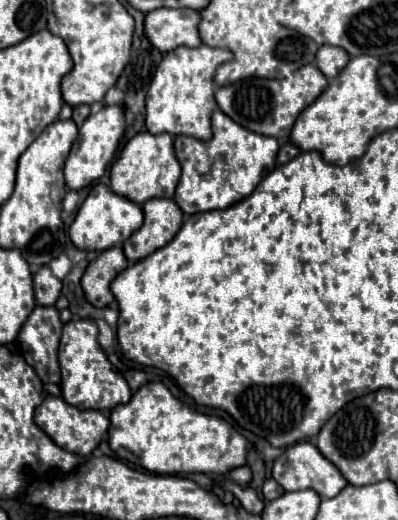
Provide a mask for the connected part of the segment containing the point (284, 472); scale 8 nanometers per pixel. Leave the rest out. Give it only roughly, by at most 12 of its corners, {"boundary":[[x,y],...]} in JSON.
{"boundary":[[309,441],[285,449],[273,479],[285,491],[335,497],[347,479]]}

